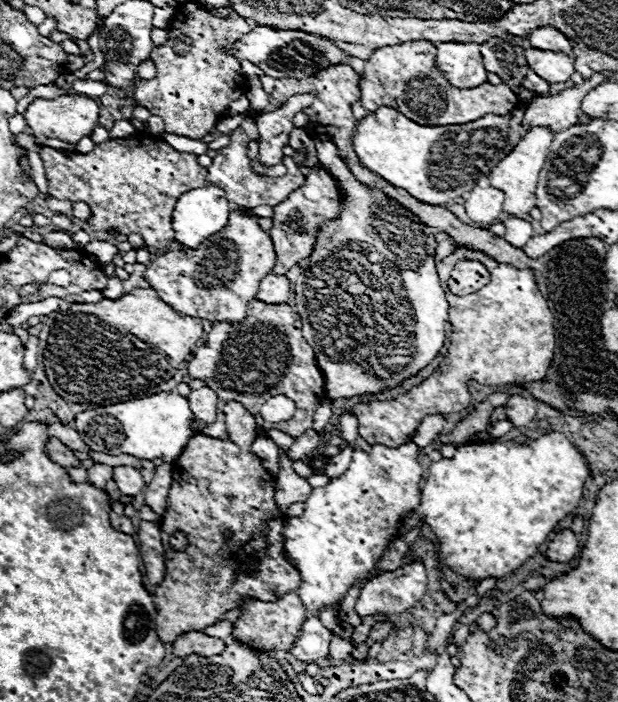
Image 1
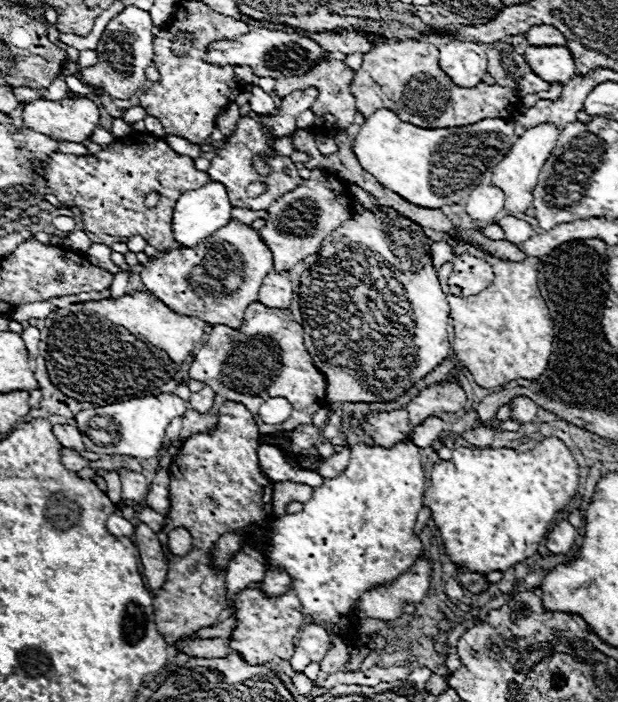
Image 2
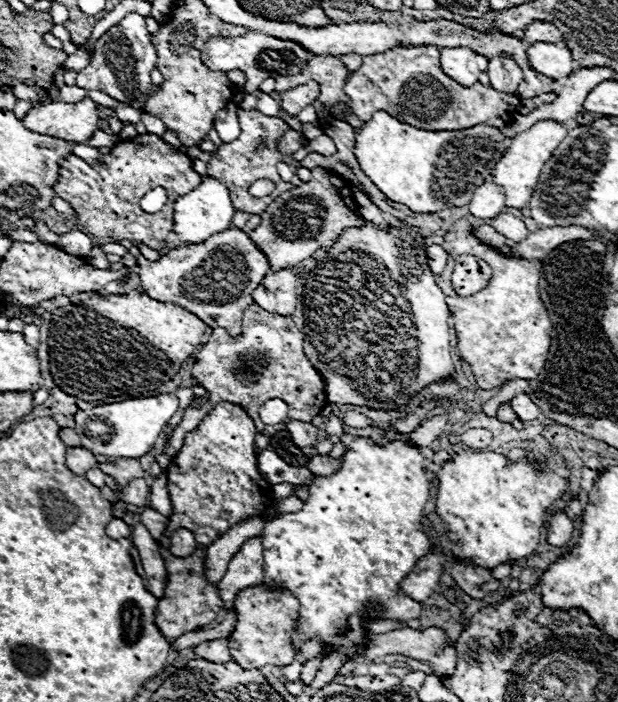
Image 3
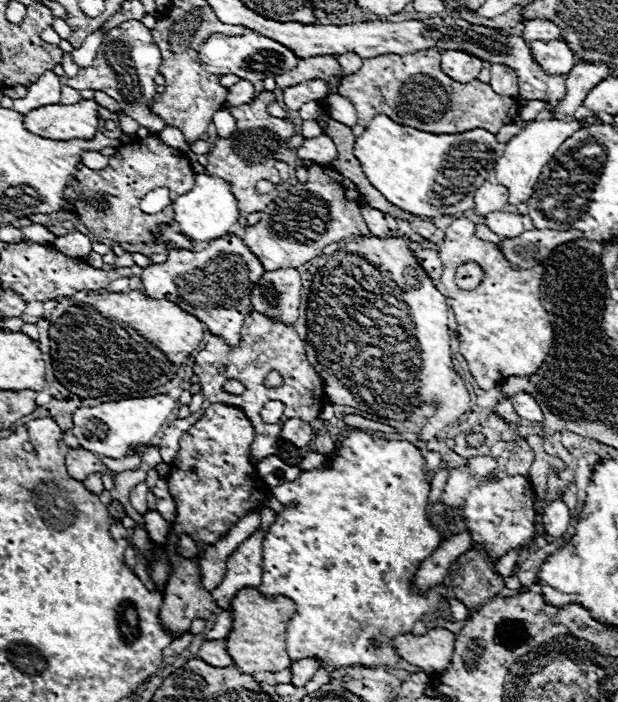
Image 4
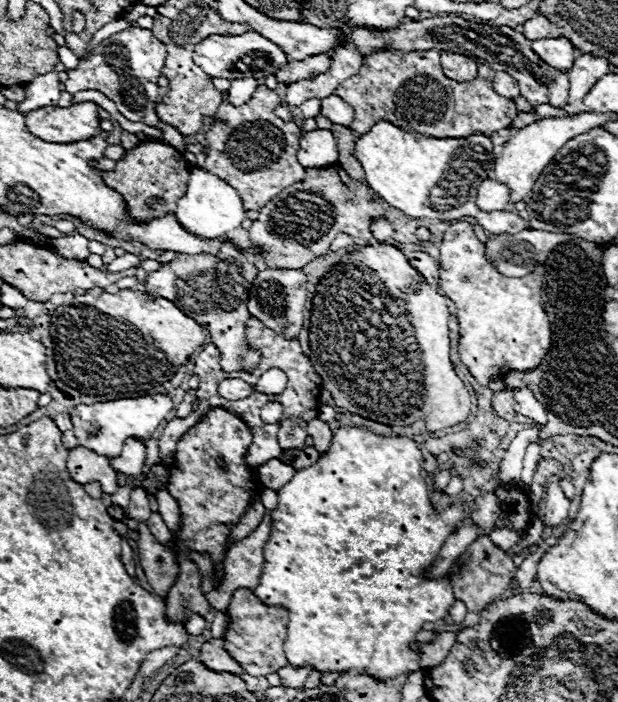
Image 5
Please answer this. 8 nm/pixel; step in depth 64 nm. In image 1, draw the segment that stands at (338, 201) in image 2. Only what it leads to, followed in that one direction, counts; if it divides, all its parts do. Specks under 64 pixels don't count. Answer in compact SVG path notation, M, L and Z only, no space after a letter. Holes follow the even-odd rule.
M314 166L310 168L306 182L298 190L294 190L286 200L282 200L282 204L274 206L274 216L272 216L274 226L268 230L276 250L274 274L286 274L292 266L310 256L320 222L326 218L334 218L338 214L338 204L340 204L340 190L336 180L322 166Z

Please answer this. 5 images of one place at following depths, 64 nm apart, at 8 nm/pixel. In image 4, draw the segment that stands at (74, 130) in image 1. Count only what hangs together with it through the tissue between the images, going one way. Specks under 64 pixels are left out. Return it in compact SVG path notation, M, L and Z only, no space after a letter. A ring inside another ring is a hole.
M80 100L70 106L40 106L24 116L24 128L50 140L90 140L98 130L98 104Z

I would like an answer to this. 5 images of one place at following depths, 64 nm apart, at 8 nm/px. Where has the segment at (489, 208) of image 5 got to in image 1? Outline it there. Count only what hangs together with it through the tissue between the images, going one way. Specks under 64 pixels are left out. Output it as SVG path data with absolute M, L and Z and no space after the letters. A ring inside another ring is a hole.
M476 186L470 196L466 198L466 214L472 222L476 224L492 224L500 212L502 212L502 202L504 202L504 194L492 186L488 188L480 188Z

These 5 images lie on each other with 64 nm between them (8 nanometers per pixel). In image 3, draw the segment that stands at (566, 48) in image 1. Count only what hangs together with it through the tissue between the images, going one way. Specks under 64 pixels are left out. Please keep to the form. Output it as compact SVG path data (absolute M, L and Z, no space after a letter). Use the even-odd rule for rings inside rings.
M532 22L526 26L524 30L524 40L528 44L534 44L534 42L548 42L548 44L556 44L562 38L562 32L552 26L552 24L546 24L546 22Z

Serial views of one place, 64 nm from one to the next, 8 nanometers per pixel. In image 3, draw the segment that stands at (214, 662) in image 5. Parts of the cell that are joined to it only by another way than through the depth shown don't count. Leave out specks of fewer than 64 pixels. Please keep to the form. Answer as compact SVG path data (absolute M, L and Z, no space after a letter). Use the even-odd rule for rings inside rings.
M210 640L210 642L202 642L198 646L194 646L194 652L200 658L212 660L212 662L228 662L230 650L228 650L228 640Z

